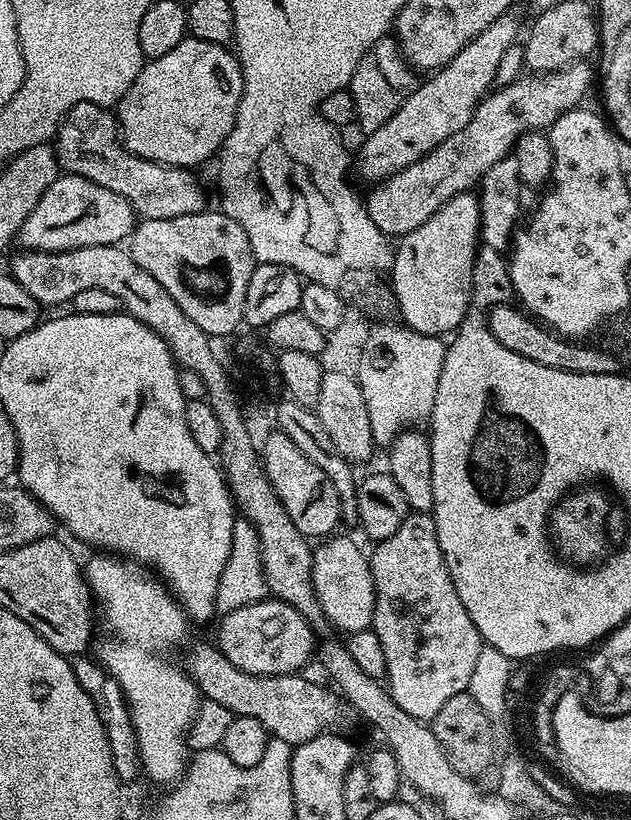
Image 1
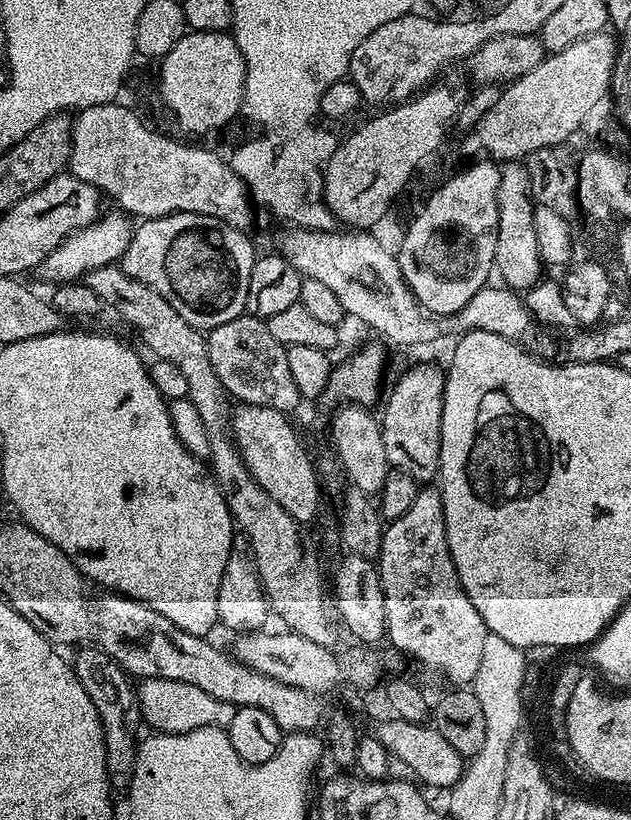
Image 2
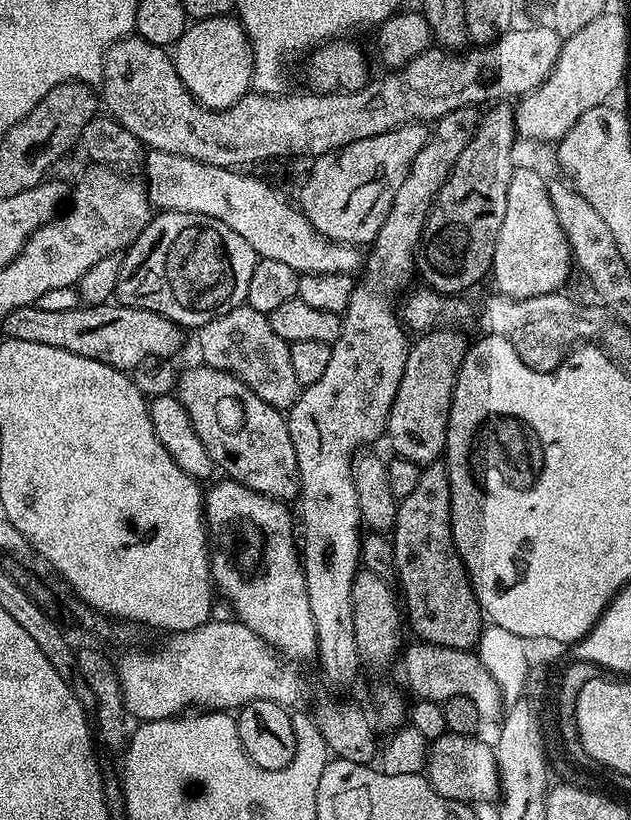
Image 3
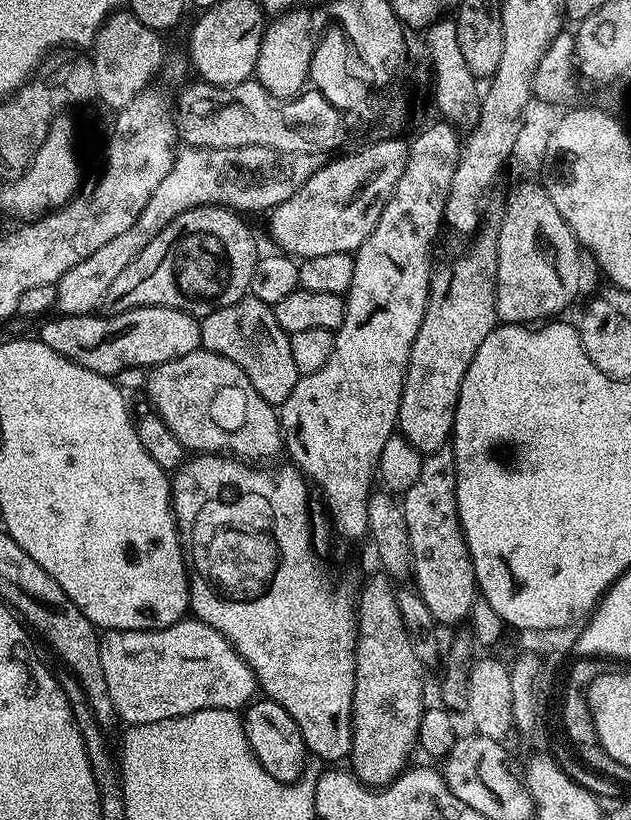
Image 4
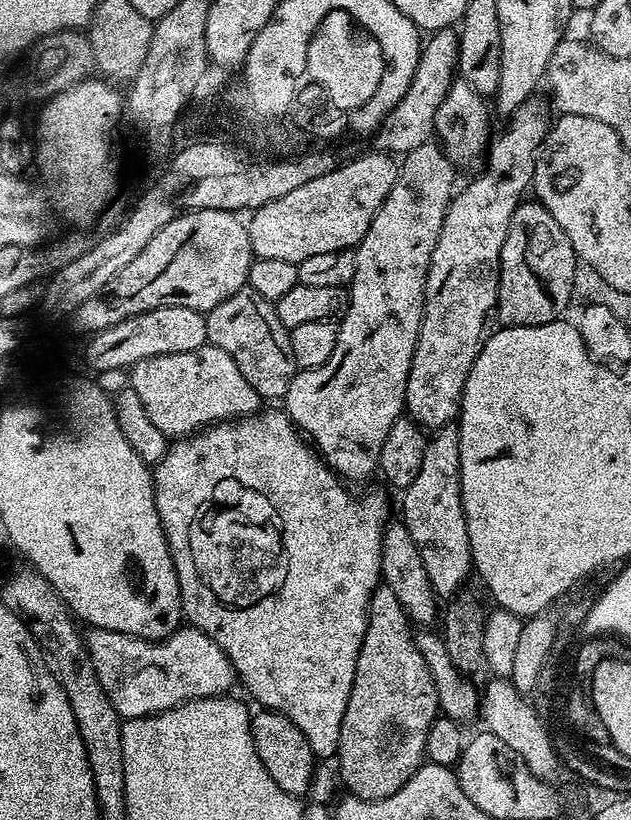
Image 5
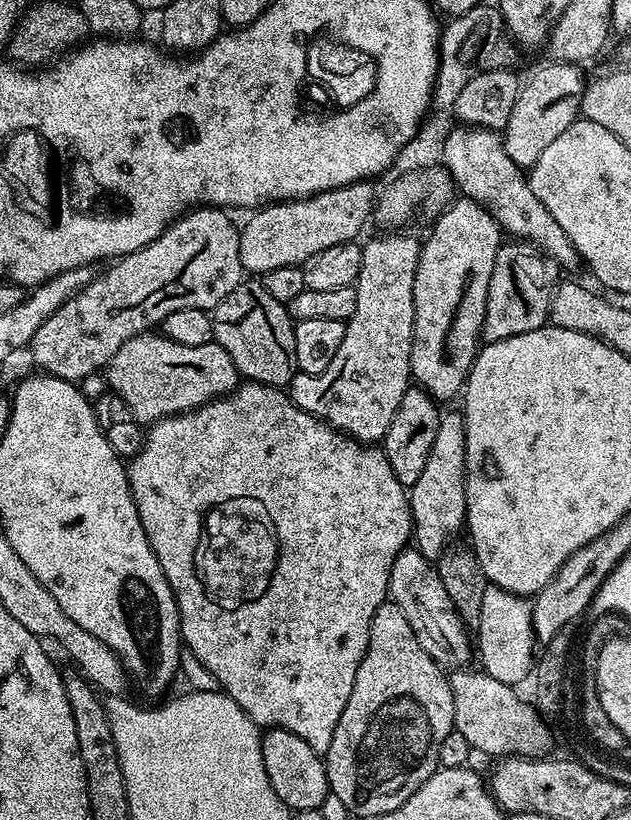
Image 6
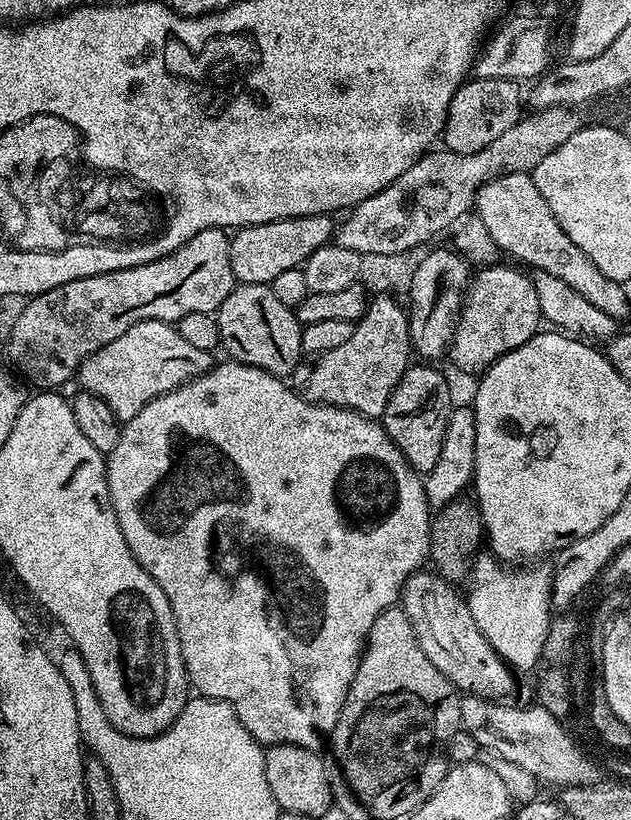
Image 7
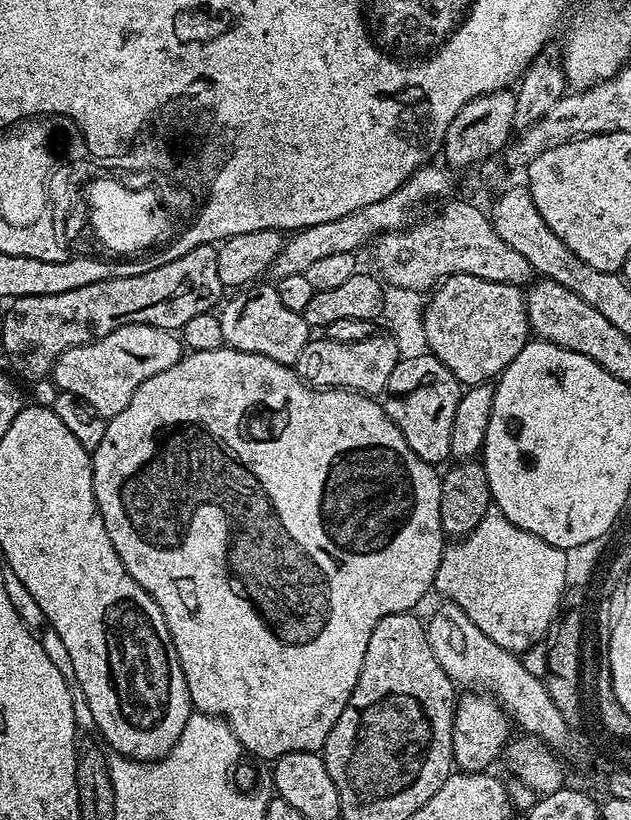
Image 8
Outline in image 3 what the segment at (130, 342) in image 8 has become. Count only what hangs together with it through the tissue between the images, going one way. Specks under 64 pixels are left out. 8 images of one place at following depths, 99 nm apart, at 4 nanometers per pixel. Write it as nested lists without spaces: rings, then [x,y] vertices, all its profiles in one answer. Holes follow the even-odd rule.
[[[199,367],[179,373],[174,394],[180,399],[182,406],[186,406],[186,414],[190,414],[190,422],[194,422],[194,430],[198,430],[198,438],[202,438],[202,446],[206,446],[217,469],[221,473],[224,471],[223,475],[227,479],[237,480],[242,486],[272,500],[295,501],[300,494],[300,475],[285,413],[262,402],[262,398],[258,398],[258,394],[254,394],[254,390],[250,390],[250,386],[243,384],[234,374],[217,368]]]

